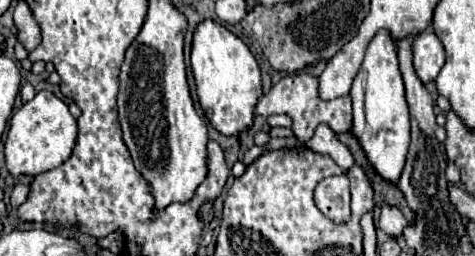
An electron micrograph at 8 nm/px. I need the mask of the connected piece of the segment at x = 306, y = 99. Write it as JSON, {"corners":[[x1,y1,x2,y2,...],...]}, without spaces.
{"corners":[[289,74,285,78,281,78,269,94,265,94,255,108,257,114,261,116,271,116,271,114,287,114,291,120,295,120,295,138,299,142,307,142,315,128,319,124,327,124,329,128,333,128,335,132,349,132,353,126,353,112,351,112,351,98,349,96,341,96,335,100,321,100,319,92,317,92,317,76,313,74]]}

